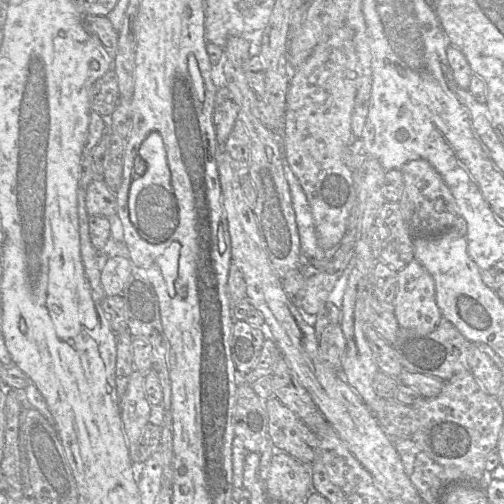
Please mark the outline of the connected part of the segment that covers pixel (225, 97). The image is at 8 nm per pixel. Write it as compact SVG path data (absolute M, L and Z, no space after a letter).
M225 86L219 88L214 100L213 122L218 144L224 144L238 119L240 105L231 90Z

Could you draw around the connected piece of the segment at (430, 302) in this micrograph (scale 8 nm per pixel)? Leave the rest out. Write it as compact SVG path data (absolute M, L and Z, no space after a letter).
M413 259L397 273L398 290L394 313L401 328L428 334L442 317L436 302L435 281L428 270Z

